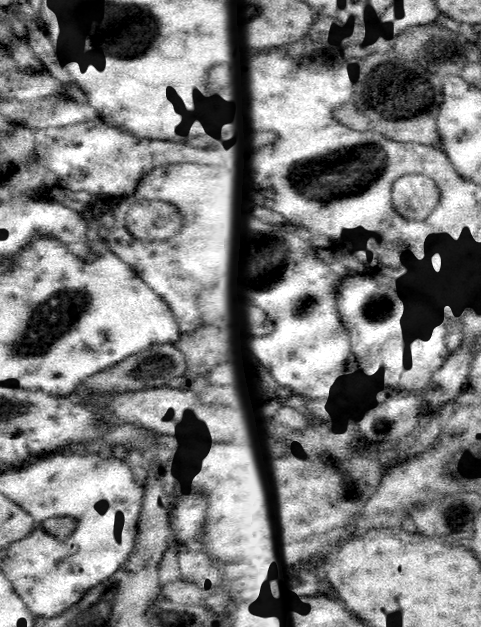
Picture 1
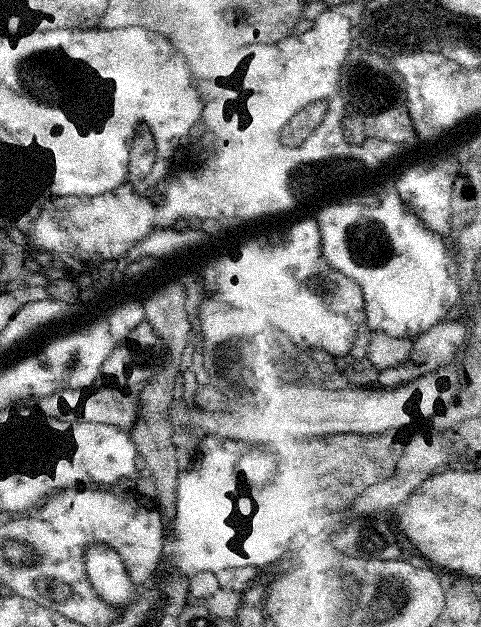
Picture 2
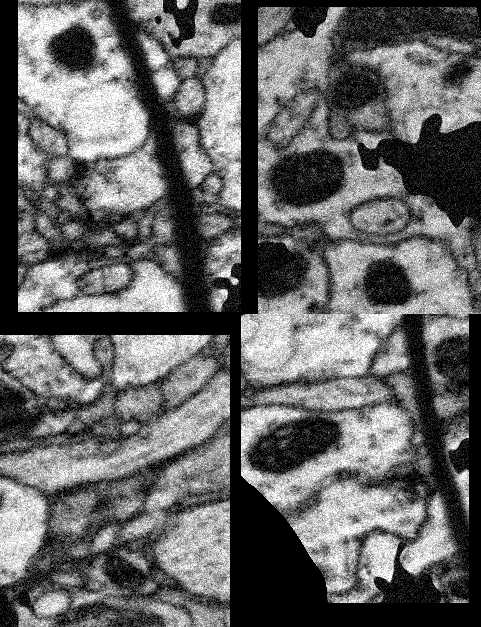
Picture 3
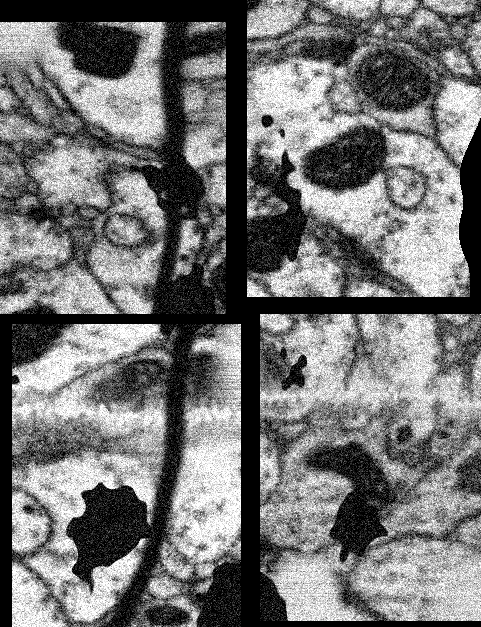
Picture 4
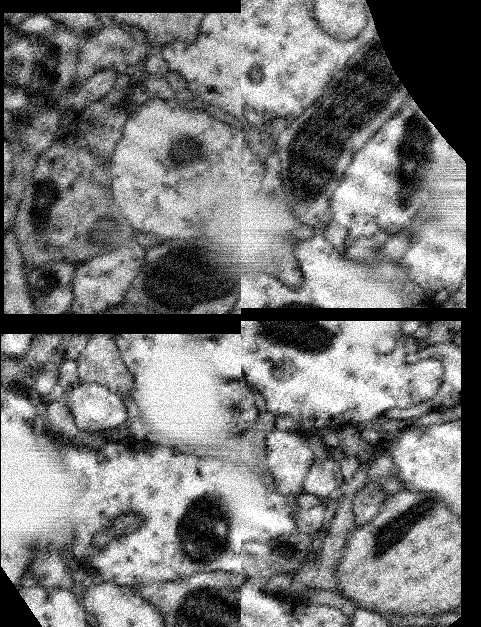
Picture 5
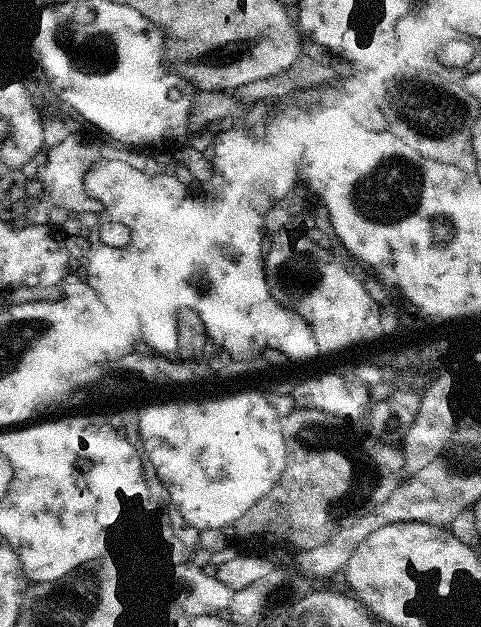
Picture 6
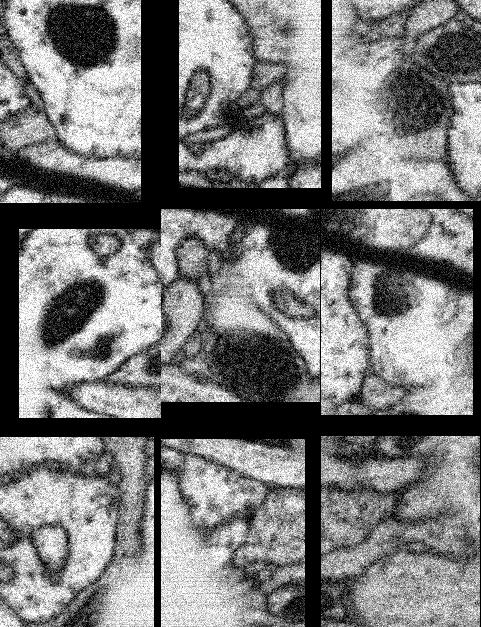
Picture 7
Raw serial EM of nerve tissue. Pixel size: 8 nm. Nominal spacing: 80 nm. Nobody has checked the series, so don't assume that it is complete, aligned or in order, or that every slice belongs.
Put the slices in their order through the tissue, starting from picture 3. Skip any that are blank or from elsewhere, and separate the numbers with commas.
3, 2, 7, 1, 4, 6, 5

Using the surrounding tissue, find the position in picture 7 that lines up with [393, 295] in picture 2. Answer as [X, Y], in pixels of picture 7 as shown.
[402, 347]

